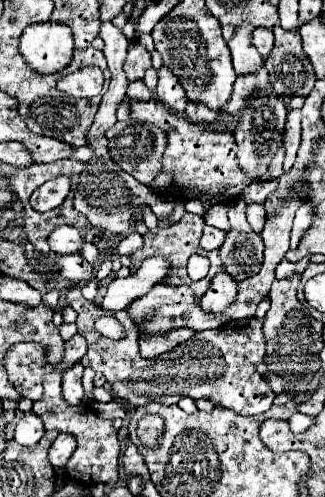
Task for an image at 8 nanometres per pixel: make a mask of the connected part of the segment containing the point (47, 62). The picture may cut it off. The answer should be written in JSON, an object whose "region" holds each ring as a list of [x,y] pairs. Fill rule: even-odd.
{"region":[[[40,22],[22,32],[20,52],[30,68],[40,74],[54,74],[68,66],[74,50],[74,40],[66,24]]]}

